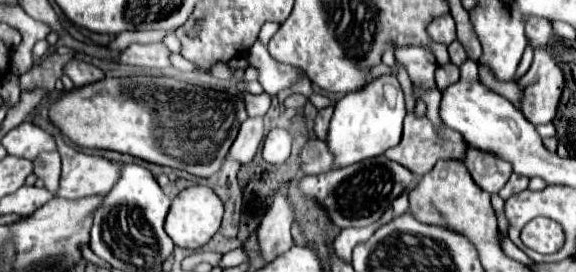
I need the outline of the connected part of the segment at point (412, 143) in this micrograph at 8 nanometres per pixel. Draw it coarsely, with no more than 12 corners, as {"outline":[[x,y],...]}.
{"outline":[[408,113],[402,141],[384,155],[414,175],[438,159],[464,159],[466,143],[450,127],[432,129]]}

